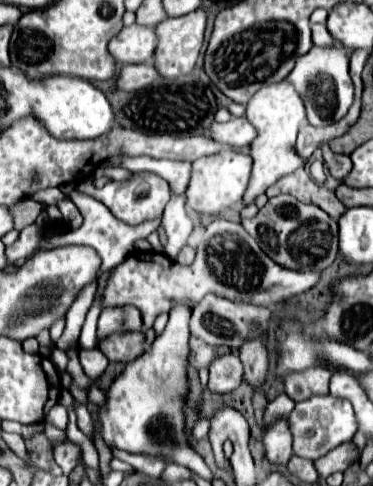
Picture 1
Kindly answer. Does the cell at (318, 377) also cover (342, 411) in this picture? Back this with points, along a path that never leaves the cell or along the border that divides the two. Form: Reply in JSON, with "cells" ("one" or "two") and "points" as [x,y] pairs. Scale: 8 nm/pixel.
{"cells":"two","points":[[296,403],[302,402],[303,400],[308,400],[312,395],[325,395],[330,393]]}

